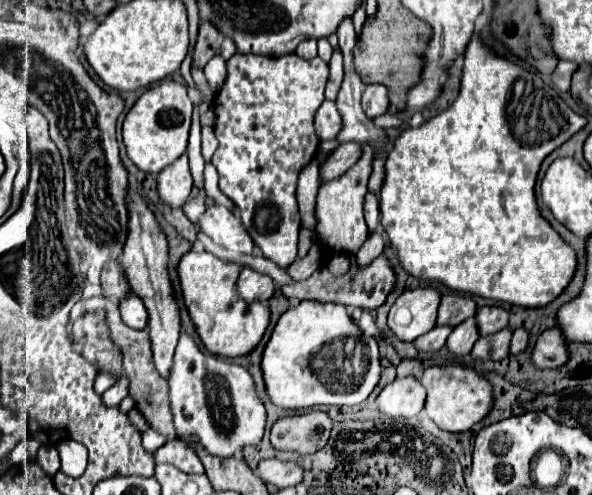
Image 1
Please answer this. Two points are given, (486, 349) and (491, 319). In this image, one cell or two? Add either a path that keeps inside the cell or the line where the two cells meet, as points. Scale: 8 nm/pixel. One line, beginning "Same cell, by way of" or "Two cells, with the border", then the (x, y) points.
Two cells, with the border (481, 337), (495, 334), (496, 332), (499, 332), (500, 330), (509, 327)

